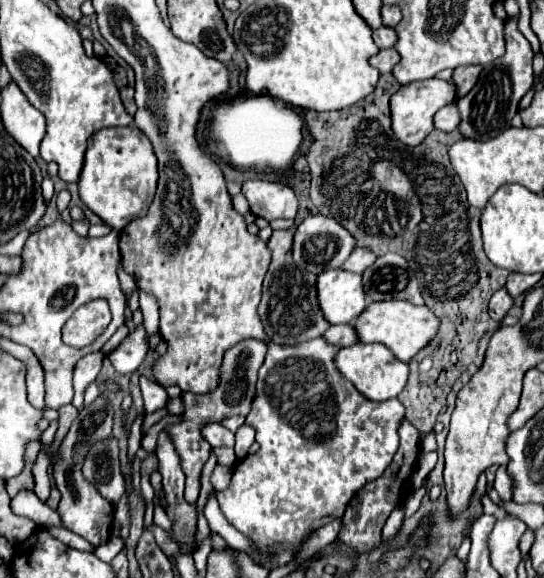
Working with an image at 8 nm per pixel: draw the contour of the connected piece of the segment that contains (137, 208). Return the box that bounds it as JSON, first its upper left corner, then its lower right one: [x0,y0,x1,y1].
[79,126,157,230]

